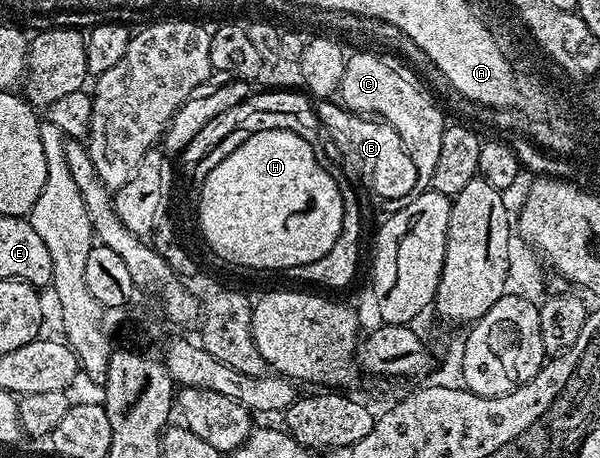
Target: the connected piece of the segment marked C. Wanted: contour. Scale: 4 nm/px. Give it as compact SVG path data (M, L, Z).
M351 53L344 68L340 102L354 114L377 116L396 128L408 156L412 156L412 164L416 164L418 186L426 188L432 180L432 168L436 168L436 159L440 156L440 136L444 136L447 123L442 122L439 103L432 97L431 91L417 77L402 74L401 69L401 65L381 54Z

